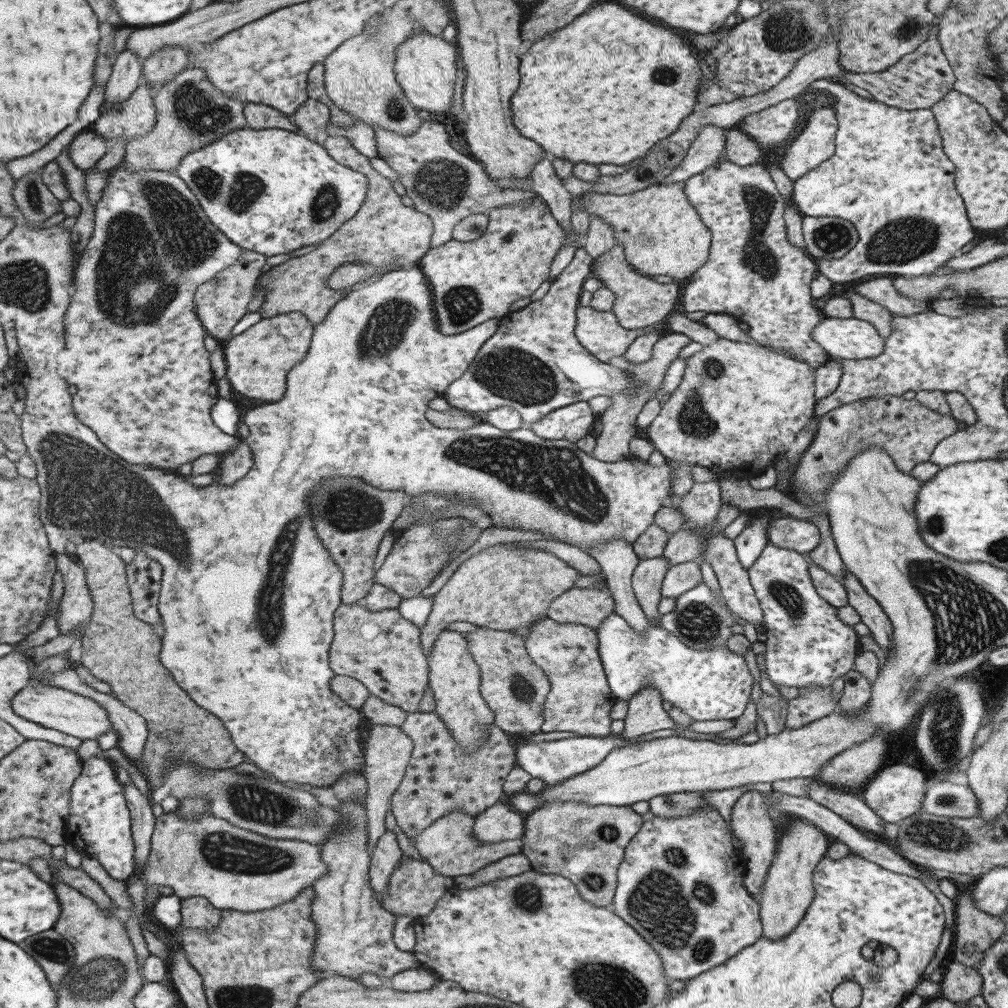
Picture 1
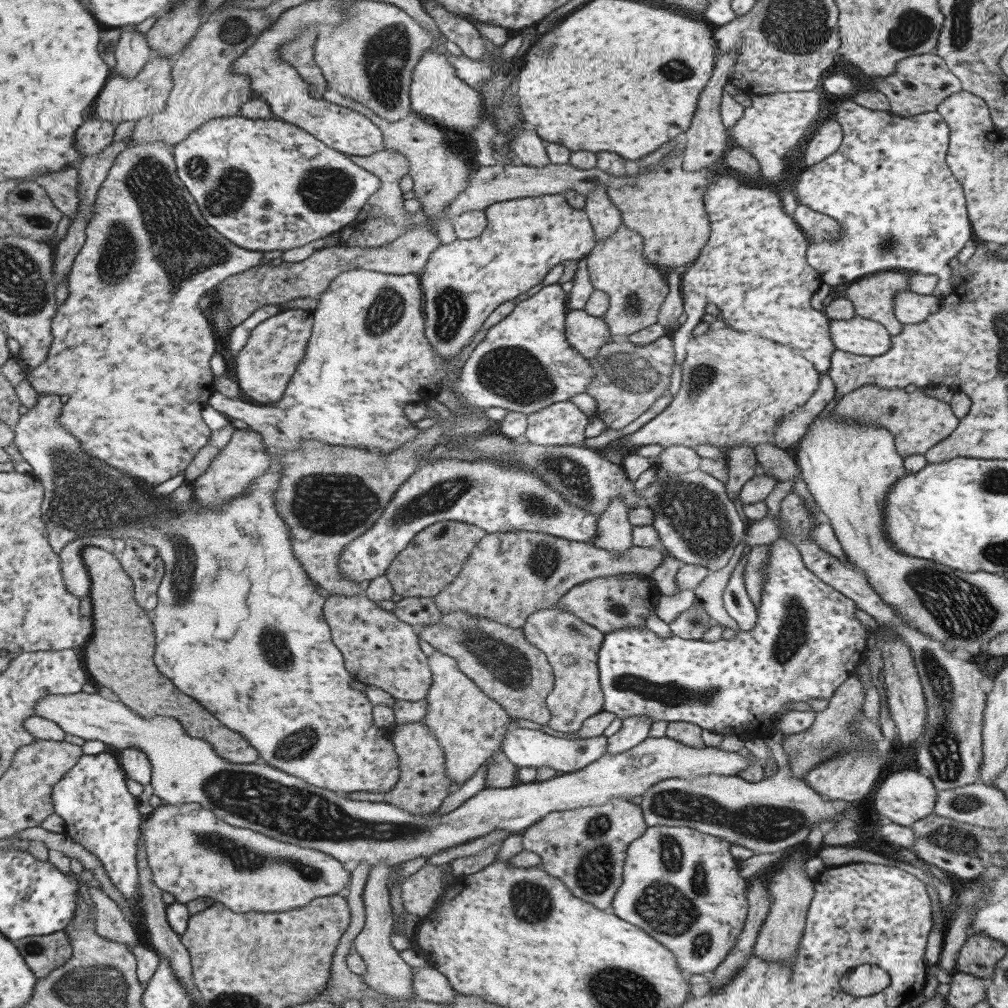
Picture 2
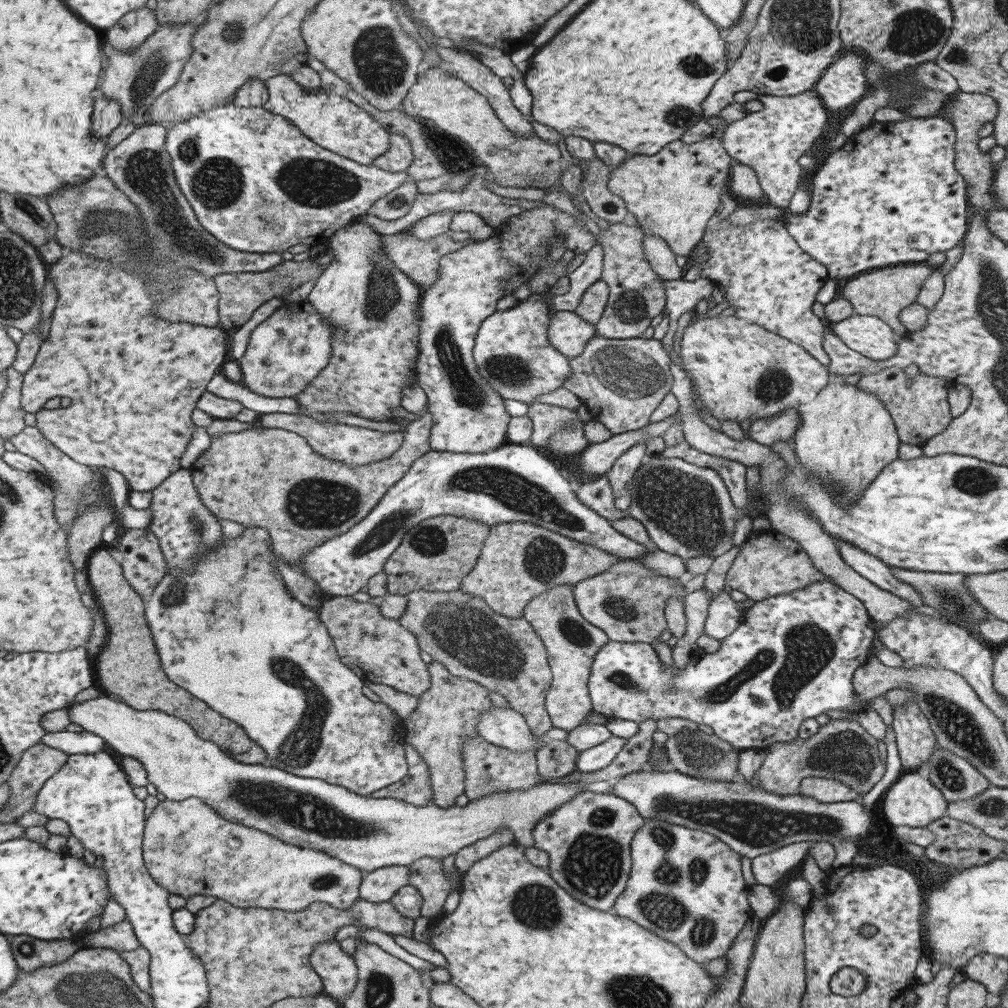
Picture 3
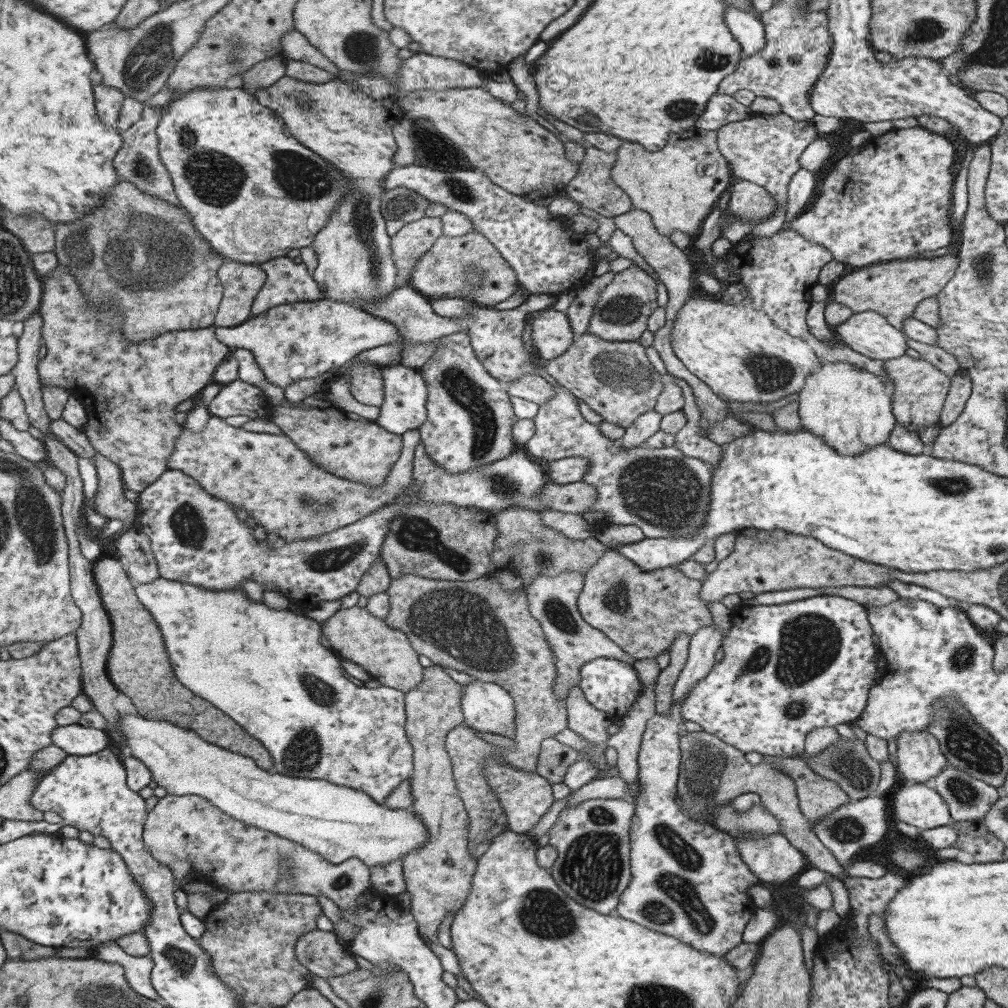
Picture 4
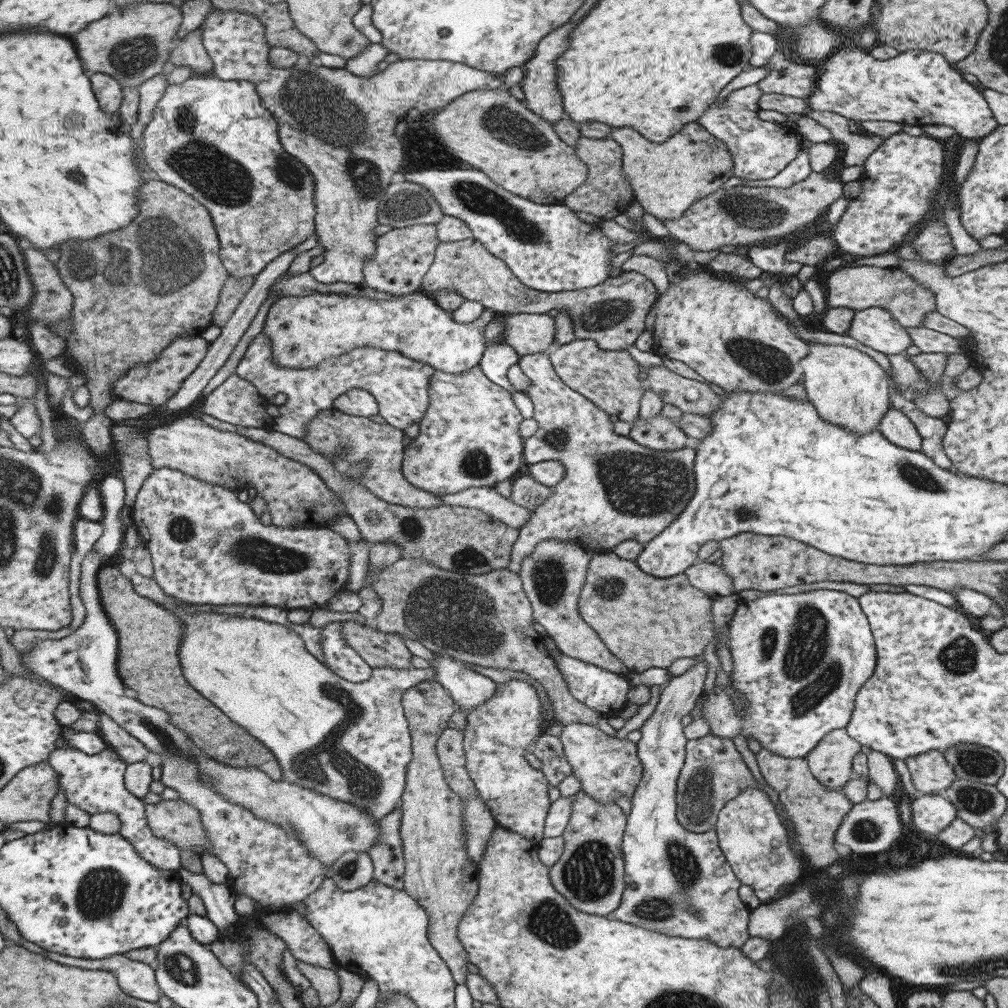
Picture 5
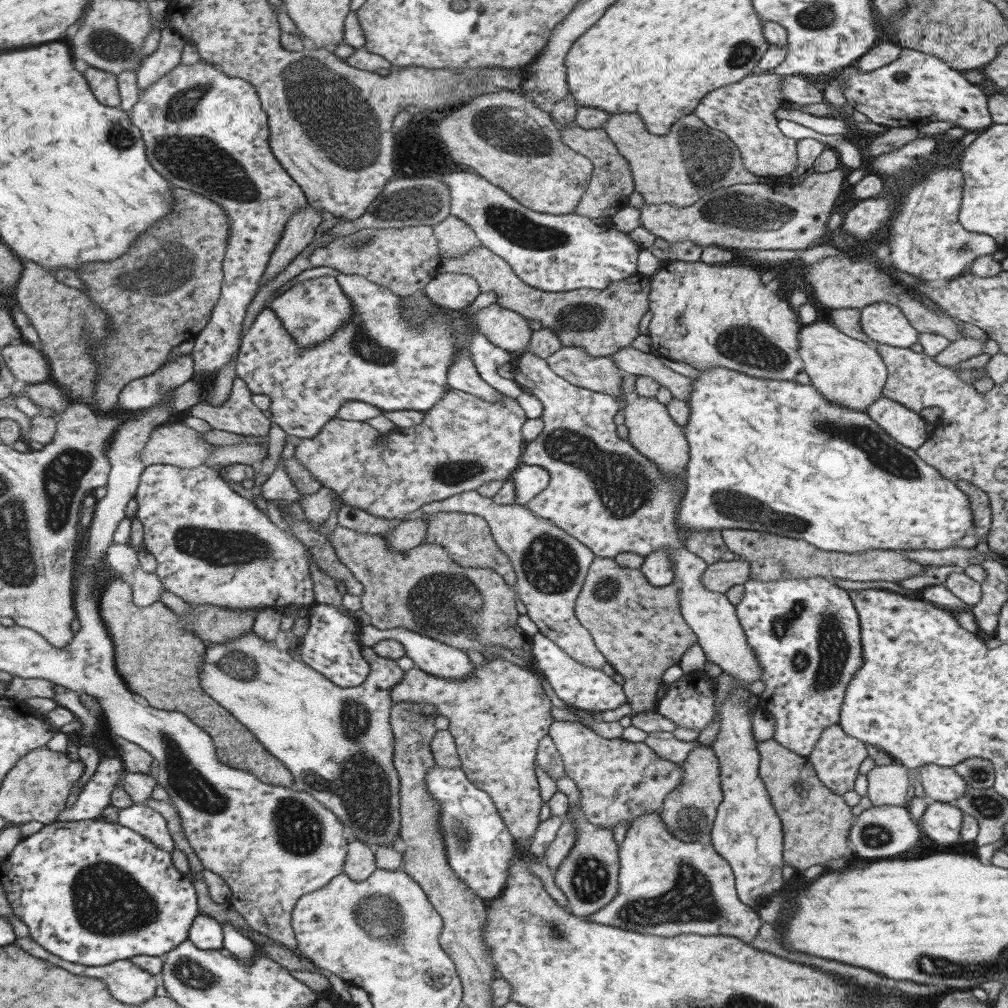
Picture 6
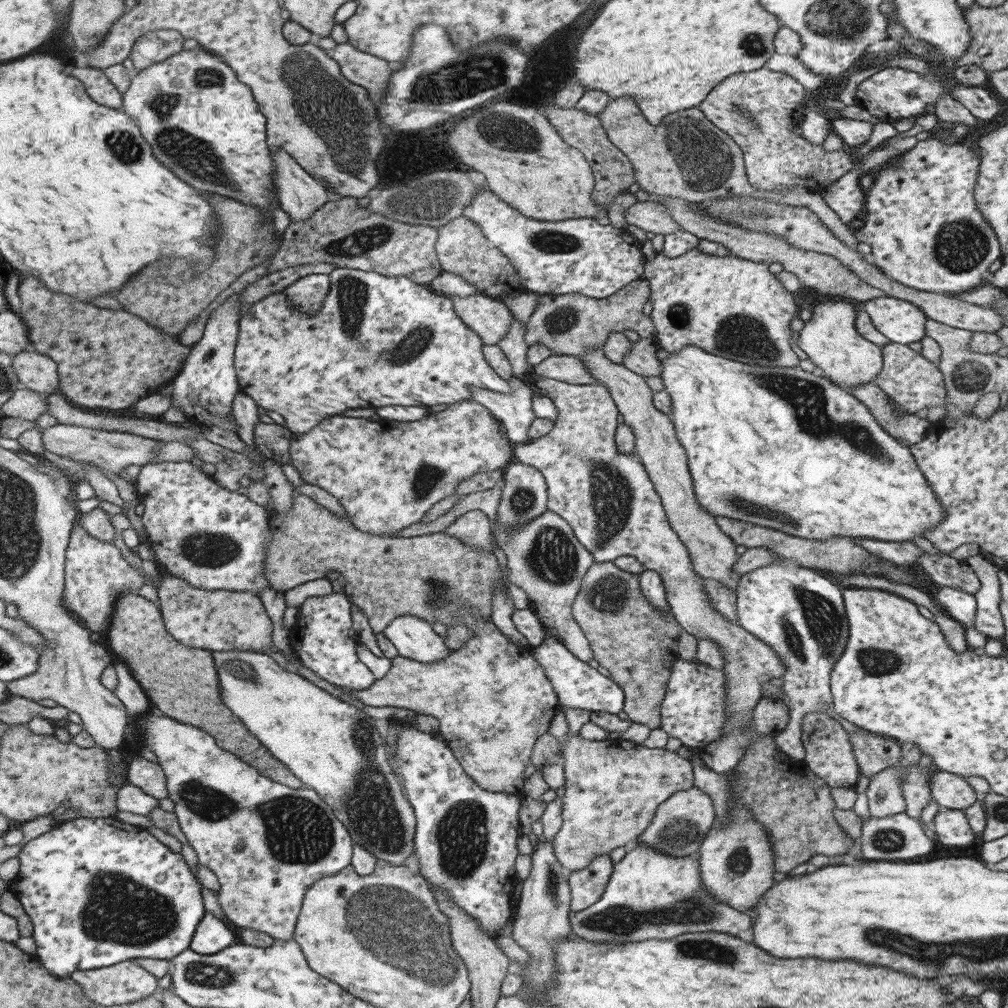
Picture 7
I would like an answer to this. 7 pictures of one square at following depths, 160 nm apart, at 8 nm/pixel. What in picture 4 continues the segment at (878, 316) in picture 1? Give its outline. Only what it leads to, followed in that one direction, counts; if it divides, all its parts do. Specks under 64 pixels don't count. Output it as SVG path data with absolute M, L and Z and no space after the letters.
M959 254L931 259L915 259L885 261L865 267L859 267L855 272L840 276L833 286L833 302L841 304L852 313L872 311L882 314L883 318L897 330L902 330L902 322L912 316L917 304L936 296L941 287L948 281L959 264Z

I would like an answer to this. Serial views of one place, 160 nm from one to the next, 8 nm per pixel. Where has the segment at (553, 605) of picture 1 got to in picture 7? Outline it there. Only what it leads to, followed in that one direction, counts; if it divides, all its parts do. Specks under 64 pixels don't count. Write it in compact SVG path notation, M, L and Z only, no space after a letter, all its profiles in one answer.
M612 561L593 563L583 575L579 592L571 605L571 616L579 625L592 650L592 659L608 670L610 679L624 694L622 711L633 723L647 726L650 730L660 724L660 702L664 697L670 668L678 657L678 636L681 627L672 613L657 610L642 595L638 575L619 570Z

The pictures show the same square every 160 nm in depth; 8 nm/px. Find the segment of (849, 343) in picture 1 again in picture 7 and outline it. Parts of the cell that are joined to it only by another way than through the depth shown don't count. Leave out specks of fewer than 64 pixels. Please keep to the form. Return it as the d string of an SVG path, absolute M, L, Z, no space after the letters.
M880 297L861 304L874 329L894 343L907 345L923 338L926 316L908 301Z

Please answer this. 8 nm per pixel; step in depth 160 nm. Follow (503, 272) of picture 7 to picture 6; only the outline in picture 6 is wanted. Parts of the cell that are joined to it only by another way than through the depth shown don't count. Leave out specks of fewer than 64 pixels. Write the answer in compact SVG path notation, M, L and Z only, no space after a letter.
M450 214L434 224L433 230L438 238L439 254L443 254L443 258L459 258L461 253L481 246L471 227Z

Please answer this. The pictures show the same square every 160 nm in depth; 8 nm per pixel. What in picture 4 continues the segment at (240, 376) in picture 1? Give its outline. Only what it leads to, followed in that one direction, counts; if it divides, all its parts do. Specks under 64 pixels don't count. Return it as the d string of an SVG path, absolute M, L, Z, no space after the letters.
M298 301L283 303L253 316L236 327L216 327L220 341L233 349L253 350L261 371L269 382L289 388L298 380L323 376L328 370L339 368L363 350L383 344L397 344L400 365L420 368L434 353L436 340L431 342L404 342L398 330L377 315L369 314L354 305L333 301Z

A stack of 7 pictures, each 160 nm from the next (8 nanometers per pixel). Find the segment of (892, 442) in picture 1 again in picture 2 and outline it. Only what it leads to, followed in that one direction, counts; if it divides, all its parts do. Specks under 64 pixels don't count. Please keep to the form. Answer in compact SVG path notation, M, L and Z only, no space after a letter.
M874 384L860 386L840 398L830 414L836 420L856 420L856 422L872 422L882 426L893 435L897 454L907 458L912 454L923 454L931 446L949 436L958 425L958 418L950 409L949 403L929 398L923 392L924 387L916 387L911 393L903 388L879 388Z

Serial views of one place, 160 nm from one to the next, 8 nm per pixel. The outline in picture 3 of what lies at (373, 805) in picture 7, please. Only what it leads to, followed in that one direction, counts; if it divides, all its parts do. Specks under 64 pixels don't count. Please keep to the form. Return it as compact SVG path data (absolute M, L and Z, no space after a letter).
M250 526L238 537L224 538L189 574L169 571L155 592L145 599L145 618L157 654L161 654L163 668L173 682L191 690L191 694L205 700L225 718L243 724L250 738L267 752L265 766L279 767L304 778L322 779L357 794L378 795L381 788L406 777L409 768L399 716L386 704L373 702L363 694L365 679L342 661L320 613L297 602L287 590L285 578L275 564L277 557L270 530Z

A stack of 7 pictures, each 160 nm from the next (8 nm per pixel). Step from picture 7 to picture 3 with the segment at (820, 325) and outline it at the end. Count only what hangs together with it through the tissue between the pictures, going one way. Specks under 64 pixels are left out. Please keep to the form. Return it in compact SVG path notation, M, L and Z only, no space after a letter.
M833 377L809 401L802 401L798 410L800 425L791 438L791 448L794 456L800 462L800 467L810 476L820 478L822 482L834 482L836 490L842 494L836 504L847 509L849 504L854 504L863 491L871 484L881 470L892 460L898 458L899 439L890 414L877 400L874 394L863 392L856 384L848 384L843 377Z

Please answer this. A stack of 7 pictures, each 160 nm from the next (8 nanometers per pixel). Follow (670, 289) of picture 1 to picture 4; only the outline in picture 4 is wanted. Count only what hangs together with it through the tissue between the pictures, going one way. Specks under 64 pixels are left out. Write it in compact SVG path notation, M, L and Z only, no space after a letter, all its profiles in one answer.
M638 266L615 273L611 282L599 293L586 333L598 336L607 343L637 341L646 329L647 318L657 308L655 290L656 284L651 275Z

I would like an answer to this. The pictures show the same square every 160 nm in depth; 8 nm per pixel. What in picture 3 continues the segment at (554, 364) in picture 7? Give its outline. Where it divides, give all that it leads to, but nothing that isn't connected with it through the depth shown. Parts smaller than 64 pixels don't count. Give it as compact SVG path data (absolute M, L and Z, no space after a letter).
M597 334L590 338L583 352L575 358L568 357L567 366L571 368L563 387L578 396L593 421L600 422L613 435L641 429L648 423L652 410L669 393L672 378L668 370L669 355L663 349L661 341L641 337L628 339L603 338Z

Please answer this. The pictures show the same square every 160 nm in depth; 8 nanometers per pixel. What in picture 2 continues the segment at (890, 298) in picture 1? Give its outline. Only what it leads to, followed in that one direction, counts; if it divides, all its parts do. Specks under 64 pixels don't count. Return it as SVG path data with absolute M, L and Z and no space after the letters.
M897 292L893 300L894 317L902 324L917 324L926 316L939 311L940 300L933 295Z

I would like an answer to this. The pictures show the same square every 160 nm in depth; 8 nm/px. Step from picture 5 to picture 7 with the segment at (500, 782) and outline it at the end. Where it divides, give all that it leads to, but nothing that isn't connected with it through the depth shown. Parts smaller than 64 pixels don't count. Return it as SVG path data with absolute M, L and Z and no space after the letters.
M462 606L458 608L456 612L452 612L452 623L454 626L463 624L475 632L475 637L471 637L465 641L465 645L462 645L458 649L453 649L448 652L448 655L439 662L415 662L410 658L397 656L391 658L391 666L382 678L375 681L374 685L371 685L367 691L355 691L352 695L356 697L360 702L367 706L394 706L395 708L411 709L417 715L433 716L439 724L436 732L439 732L442 740L446 746L453 753L453 757L462 766L462 770L465 772L467 777L471 778L477 787L481 787L482 790L491 792L505 792L507 794L514 794L514 792L523 793L524 780L521 779L523 775L523 768L530 763L531 750L533 744L537 741L537 738L541 734L548 730L552 716L556 714L559 704L556 699L556 694L552 691L550 682L545 678L543 669L535 662L532 657L531 651L533 646L517 646L512 642L509 642L505 638L500 630L489 620L482 620L474 608L470 606Z

